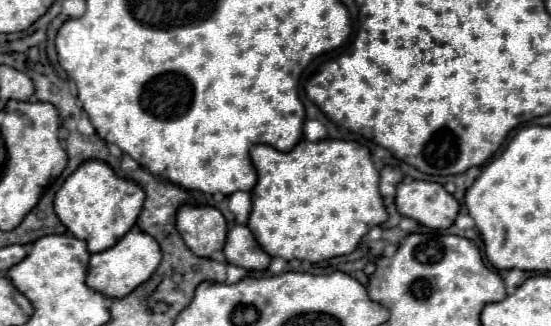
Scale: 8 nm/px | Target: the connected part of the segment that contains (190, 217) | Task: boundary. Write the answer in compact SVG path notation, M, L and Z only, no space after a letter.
M182 206L176 216L176 228L186 246L202 258L222 250L228 234L224 216L212 206Z

